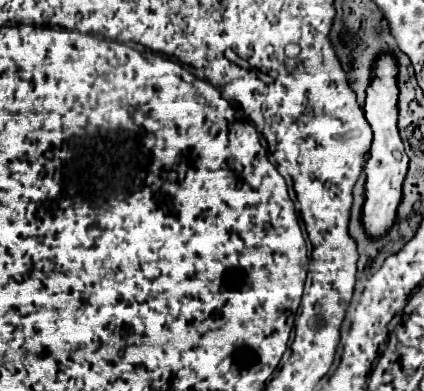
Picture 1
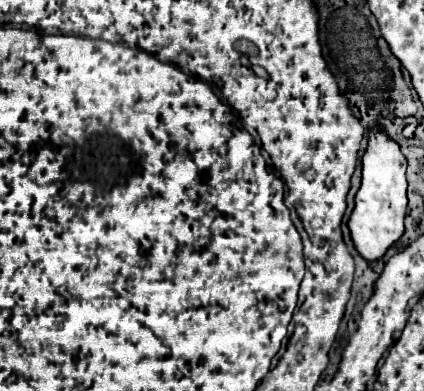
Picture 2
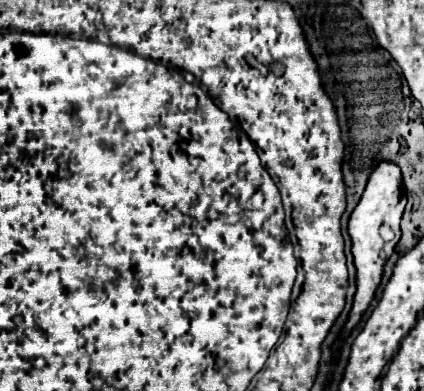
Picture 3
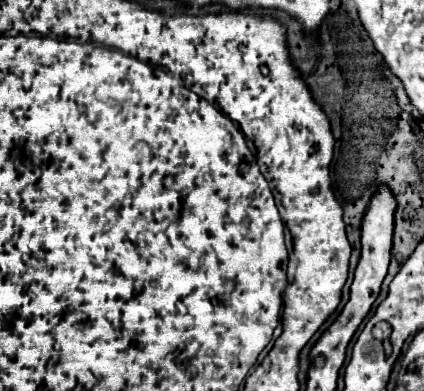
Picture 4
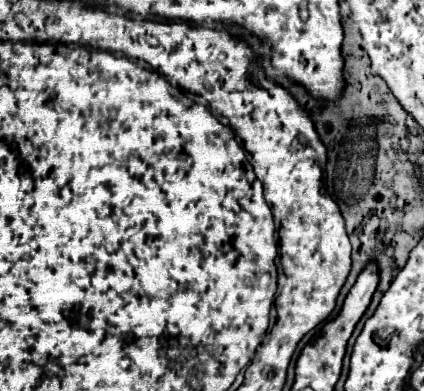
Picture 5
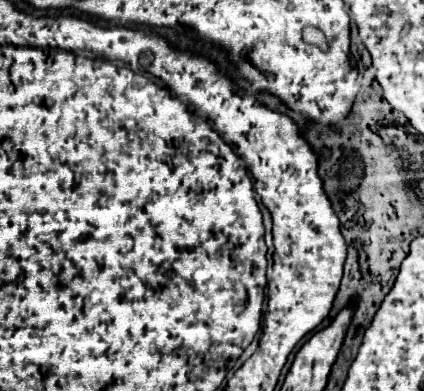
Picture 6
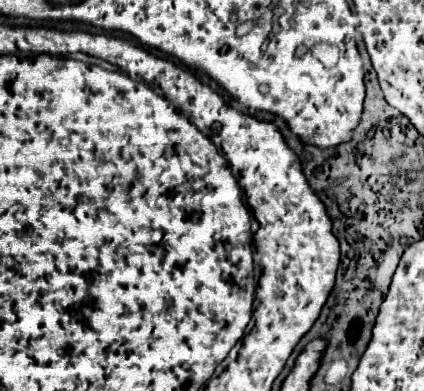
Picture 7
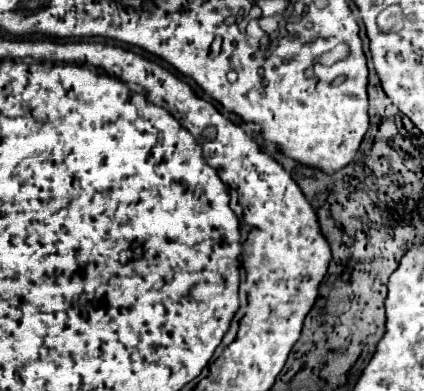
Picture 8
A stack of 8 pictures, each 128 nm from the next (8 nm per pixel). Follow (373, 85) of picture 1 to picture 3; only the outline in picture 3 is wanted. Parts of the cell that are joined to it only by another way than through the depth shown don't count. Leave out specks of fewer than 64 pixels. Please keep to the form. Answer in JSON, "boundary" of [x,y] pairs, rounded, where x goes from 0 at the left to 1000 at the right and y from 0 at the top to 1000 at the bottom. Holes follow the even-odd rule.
{"boundary":[[[896,414],[882,440],[873,445],[868,455],[868,471],[863,471],[863,486],[844,517],[844,527],[835,532],[830,552],[825,552],[825,568],[821,568],[821,593],[825,593],[825,609],[830,609],[830,650],[835,650],[835,675],[840,675],[840,691],[844,691],[844,742],[840,742],[840,757],[835,757],[835,783],[830,783],[830,798],[825,798],[825,813],[811,834],[811,854],[821,854],[844,824],[849,824],[849,808],[854,798],[868,788],[868,777],[877,772],[882,762],[882,747],[896,726],[896,711],[901,711],[901,691],[906,691],[906,675],[915,665],[915,655],[929,645],[929,629],[946,606],[946,563],[958,527],[958,496],[953,496],[953,481],[948,481],[948,440],[943,440],[943,425],[929,419],[929,414]],[[906,573],[920,573],[925,588],[929,588],[929,614],[910,619],[901,604],[896,604],[896,583]]]}

